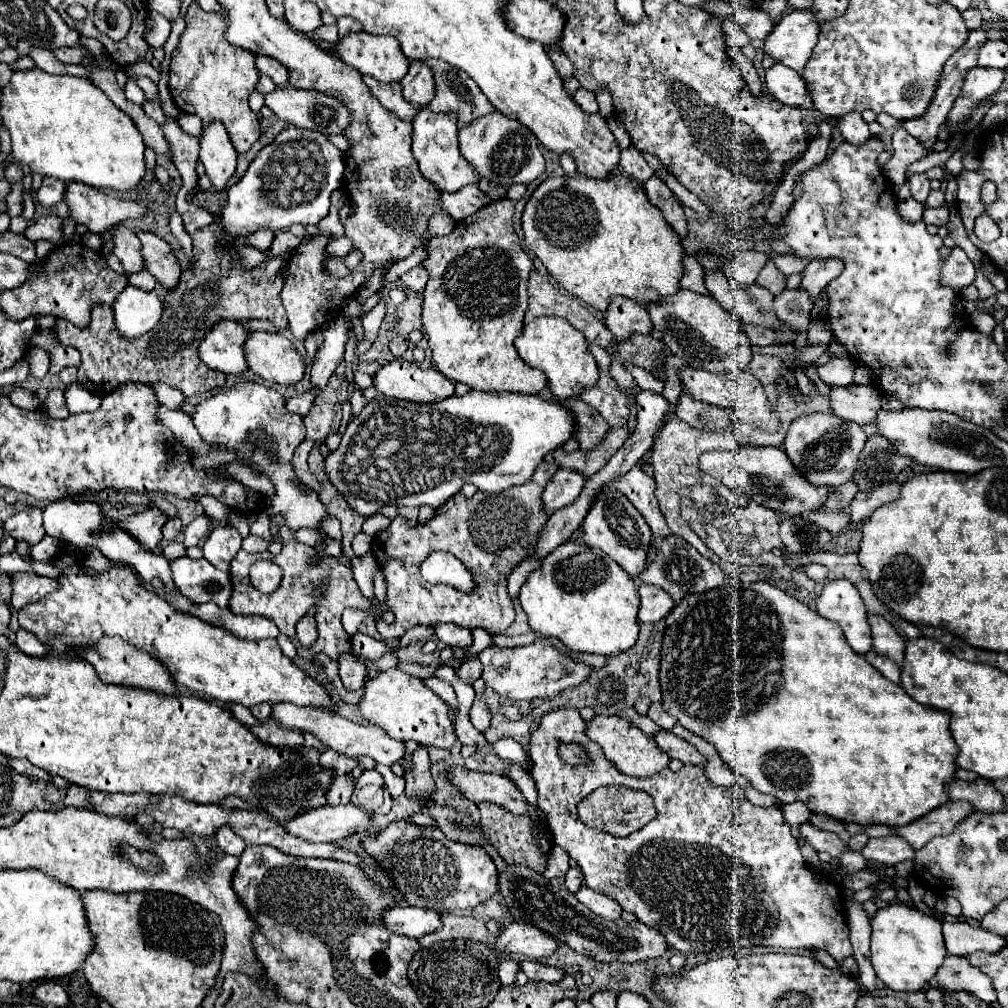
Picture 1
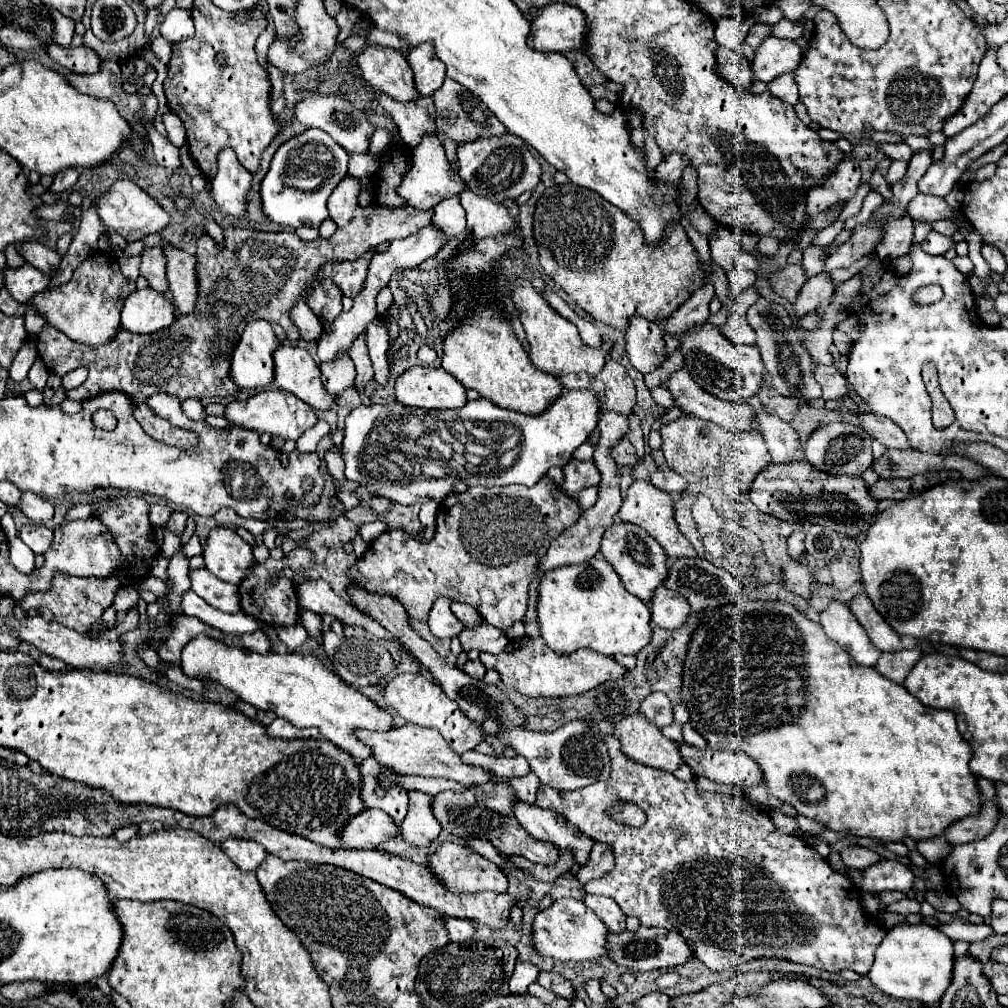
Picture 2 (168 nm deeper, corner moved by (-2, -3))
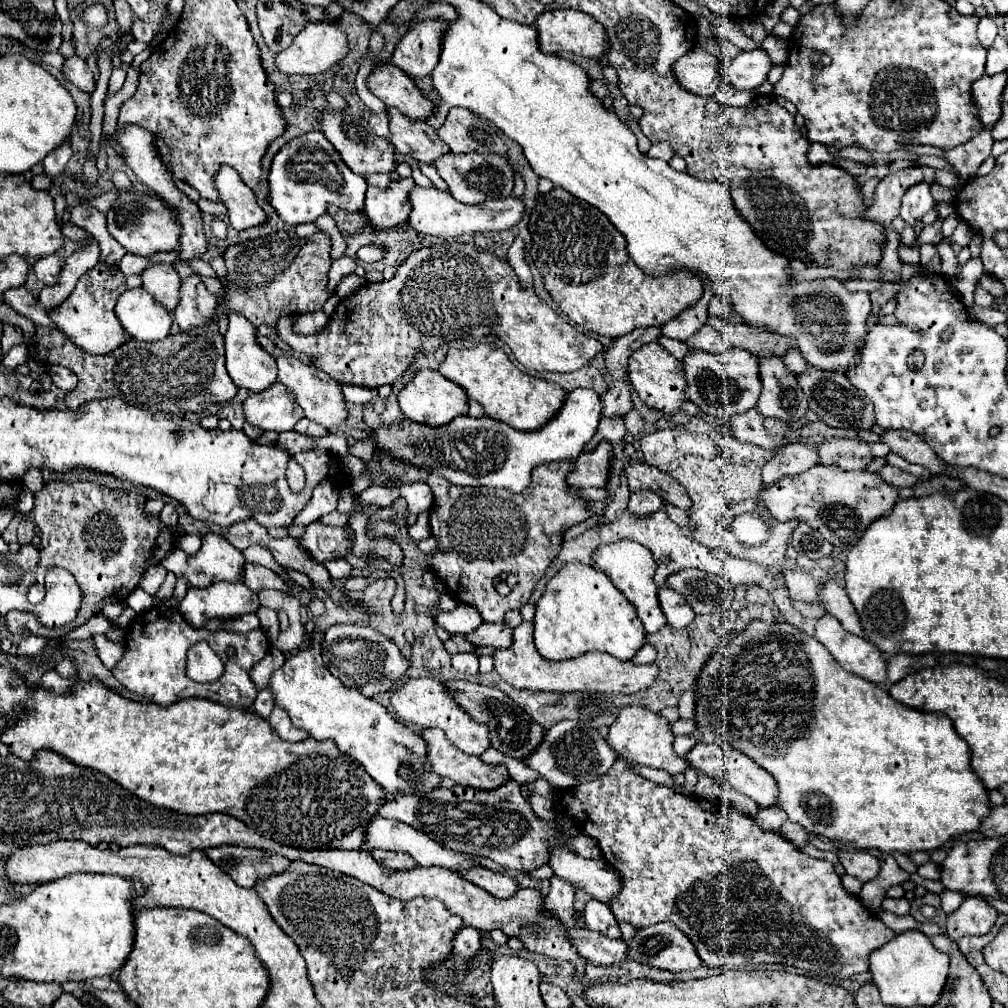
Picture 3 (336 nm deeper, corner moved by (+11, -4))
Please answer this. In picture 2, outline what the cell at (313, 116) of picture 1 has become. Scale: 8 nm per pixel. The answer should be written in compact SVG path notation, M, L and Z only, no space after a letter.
M311 95L307 99L297 101L295 119L305 127L317 127L317 129L329 133L349 153L367 153L369 139L373 135L373 127L369 125L369 121L361 109L353 107L347 99L343 99L339 95Z

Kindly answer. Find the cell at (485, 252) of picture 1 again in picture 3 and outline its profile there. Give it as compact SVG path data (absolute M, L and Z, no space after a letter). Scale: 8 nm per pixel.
M480 344L470 350L448 350L438 372L466 388L466 394L484 408L488 418L506 422L524 432L538 430L550 422L566 398L566 392L558 384L518 370L500 348L490 344Z

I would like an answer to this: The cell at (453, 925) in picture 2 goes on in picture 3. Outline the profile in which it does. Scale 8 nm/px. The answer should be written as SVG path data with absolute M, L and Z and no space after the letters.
M464 926L454 940L454 954L464 956L464 958L472 958L478 950L482 948L480 944L480 932L476 928Z

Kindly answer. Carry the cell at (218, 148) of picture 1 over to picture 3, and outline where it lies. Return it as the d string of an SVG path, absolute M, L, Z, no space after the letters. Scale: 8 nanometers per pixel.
M220 168L220 172L216 174L216 188L228 208L228 220L234 230L248 230L268 222L268 216L258 206L254 192L232 168Z

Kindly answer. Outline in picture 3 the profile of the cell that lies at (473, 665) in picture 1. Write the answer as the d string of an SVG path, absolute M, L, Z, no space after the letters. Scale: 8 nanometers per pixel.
M454 654L452 656L452 666L458 672L468 672L472 676L478 674L478 656L476 654Z

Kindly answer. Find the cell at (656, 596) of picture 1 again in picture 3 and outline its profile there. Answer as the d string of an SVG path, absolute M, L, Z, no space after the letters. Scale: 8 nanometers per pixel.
M662 588L658 592L658 598L660 598L662 612L668 618L668 626L672 626L672 628L686 628L694 620L696 614L692 612L692 608L686 602L686 598L680 596L678 592L674 592L672 588Z

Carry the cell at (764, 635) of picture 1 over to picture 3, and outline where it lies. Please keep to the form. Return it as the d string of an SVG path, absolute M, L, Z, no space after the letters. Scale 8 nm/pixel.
M752 620L748 628L742 634L734 634L730 642L708 660L702 674L698 676L698 694L696 694L696 724L698 734L704 738L704 742L714 742L714 734L718 738L740 752L744 752L748 758L752 758L758 766L762 766L766 772L770 772L778 782L778 806L788 814L788 818L802 828L806 828L812 834L820 834L824 838L836 840L836 842L854 842L860 850L880 850L880 852L932 852L942 848L950 838L958 838L960 834L978 832L982 818L990 816L990 800L988 792L982 784L982 780L976 776L976 772L970 766L970 748L968 744L956 734L952 720L946 714L934 714L934 712L920 712L914 708L906 708L904 704L892 700L888 696L886 688L880 688L878 684L872 684L860 676L852 676L850 672L844 672L840 664L836 664L834 656L814 638L802 634L788 622L774 622L766 624L760 620Z

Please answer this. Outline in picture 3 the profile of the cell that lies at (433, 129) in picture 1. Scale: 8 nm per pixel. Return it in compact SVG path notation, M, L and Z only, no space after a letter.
M402 178L400 182L392 182L388 190L368 186L364 212L376 230L400 226L408 220L410 216L408 190L412 186L414 186L412 178Z

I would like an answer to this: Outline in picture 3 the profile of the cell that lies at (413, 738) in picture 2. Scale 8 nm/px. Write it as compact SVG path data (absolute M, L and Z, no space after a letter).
M428 728L424 730L422 738L428 742L428 760L432 762L432 768L434 772L438 772L440 776L444 778L452 778L456 784L462 784L462 786L472 786L472 788L478 788L478 790L496 790L500 788L502 784L506 784L510 780L510 774L508 774L508 768L504 764L486 764L482 762L478 756L470 756L470 754L464 754L462 750L458 750L442 730L436 730L436 728Z

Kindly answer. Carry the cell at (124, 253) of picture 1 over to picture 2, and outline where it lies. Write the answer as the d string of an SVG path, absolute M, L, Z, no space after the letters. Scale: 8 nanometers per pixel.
M149 247L141 253L139 273L141 273L141 277L145 277L149 281L149 285L155 291L165 293L169 289L165 283L165 259L163 259L159 247Z

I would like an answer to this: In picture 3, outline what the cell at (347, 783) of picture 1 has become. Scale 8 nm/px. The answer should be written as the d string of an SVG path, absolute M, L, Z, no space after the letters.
M510 780L510 784L502 784L500 788L496 788L496 792L452 786L436 788L436 792L428 792L428 796L388 796L386 804L382 804L380 808L380 816L420 828L444 848L484 856L504 868L522 872L530 872L548 864L550 850L554 846L568 846L574 854L588 860L602 858L600 846L584 830L576 830L572 838L564 840L554 822L540 820L530 808L530 802L522 798L520 784L516 780Z

